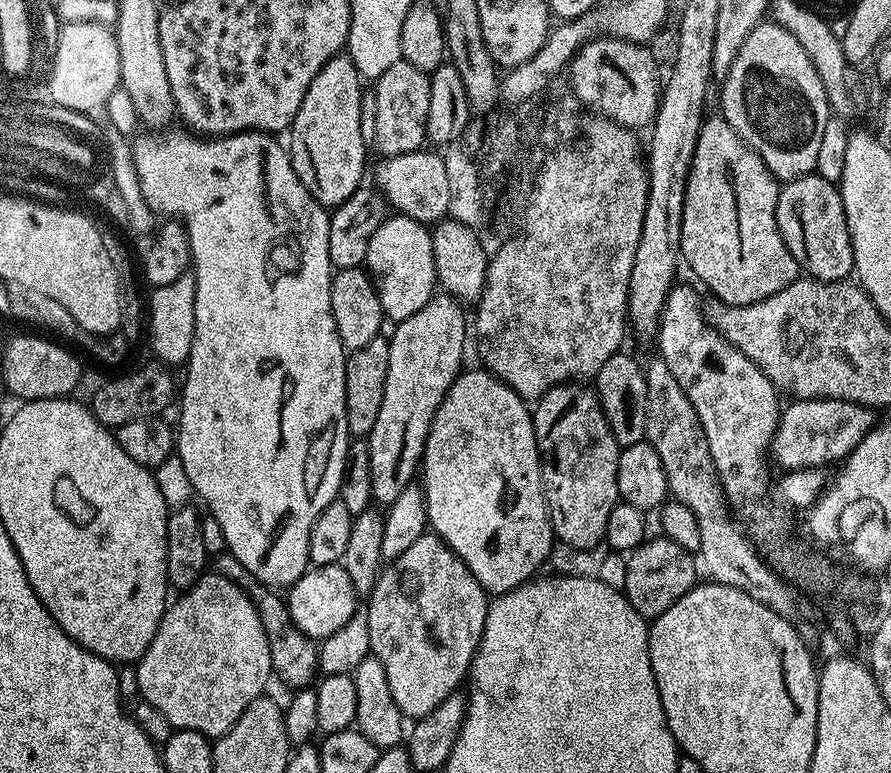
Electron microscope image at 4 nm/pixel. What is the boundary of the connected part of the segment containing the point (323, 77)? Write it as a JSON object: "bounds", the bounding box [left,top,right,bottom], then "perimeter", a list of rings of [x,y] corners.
{"bounds":[290,54,366,210],"perimeter":[[[347,54],[332,56],[322,66],[322,70],[318,70],[314,82],[310,82],[310,90],[306,90],[306,98],[302,98],[302,106],[298,106],[298,114],[292,120],[290,129],[292,165],[301,182],[328,210],[335,210],[338,205],[345,204],[350,197],[357,195],[359,188],[356,187],[364,176],[366,147],[362,138],[362,126],[359,124],[362,97],[360,83],[362,77],[351,56]]]}

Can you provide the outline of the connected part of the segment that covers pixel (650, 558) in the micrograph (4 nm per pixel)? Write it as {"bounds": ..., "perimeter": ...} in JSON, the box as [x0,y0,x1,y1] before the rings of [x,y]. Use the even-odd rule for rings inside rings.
{"bounds":[622,538,698,618],"perimeter":[[[667,538],[659,539],[645,540],[627,557],[628,565],[624,568],[622,591],[634,610],[638,610],[638,614],[645,618],[661,616],[666,610],[670,610],[670,606],[674,606],[674,602],[678,602],[678,598],[682,598],[682,594],[686,594],[698,583],[698,564],[693,553],[678,546],[678,542]]]}

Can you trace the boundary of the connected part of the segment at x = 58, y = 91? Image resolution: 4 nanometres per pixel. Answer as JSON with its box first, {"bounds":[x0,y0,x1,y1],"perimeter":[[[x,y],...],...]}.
{"bounds":[47,21,122,114],"perimeter":[[[74,21],[65,23],[60,33],[60,57],[50,64],[47,95],[52,95],[51,103],[58,107],[68,107],[72,111],[87,114],[95,113],[95,108],[103,109],[110,94],[114,94],[121,87],[122,62],[115,31],[98,21]]]}

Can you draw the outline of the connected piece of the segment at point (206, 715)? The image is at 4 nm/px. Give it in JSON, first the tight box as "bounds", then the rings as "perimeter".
{"bounds":[135,575,273,738],"perimeter":[[[202,575],[195,585],[165,607],[150,646],[135,665],[136,684],[141,694],[173,724],[173,729],[194,730],[209,738],[222,737],[242,718],[246,706],[267,689],[264,687],[268,679],[273,679],[270,642],[262,618],[253,597],[247,596],[238,585],[236,580],[221,575]]]}

